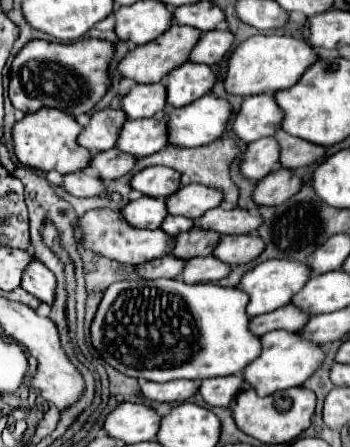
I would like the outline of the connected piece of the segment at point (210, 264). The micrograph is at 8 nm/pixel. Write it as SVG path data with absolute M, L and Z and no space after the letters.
M208 255L208 257L192 257L184 263L184 271L178 277L184 283L216 283L218 279L226 277L230 273L230 265L222 263L220 259Z

